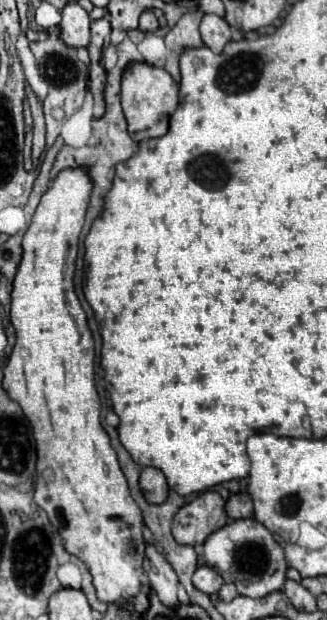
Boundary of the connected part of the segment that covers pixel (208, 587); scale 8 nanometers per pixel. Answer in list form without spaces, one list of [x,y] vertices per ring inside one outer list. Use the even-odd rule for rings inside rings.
[[[203,564],[203,566],[199,566],[195,570],[193,584],[195,584],[195,588],[199,588],[205,594],[215,594],[215,592],[219,592],[219,588],[223,584],[223,578],[213,568],[209,568],[209,566]]]

